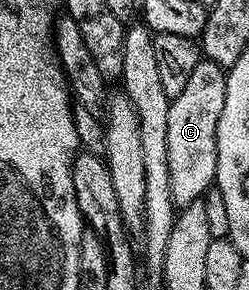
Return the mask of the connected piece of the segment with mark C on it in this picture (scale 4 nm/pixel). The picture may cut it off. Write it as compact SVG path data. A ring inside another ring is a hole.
M202 58L187 80L187 89L172 99L167 113L167 167L171 177L171 193L174 204L184 205L200 199L214 186L217 177L217 130L223 113L223 101L227 97L226 68L208 58Z

